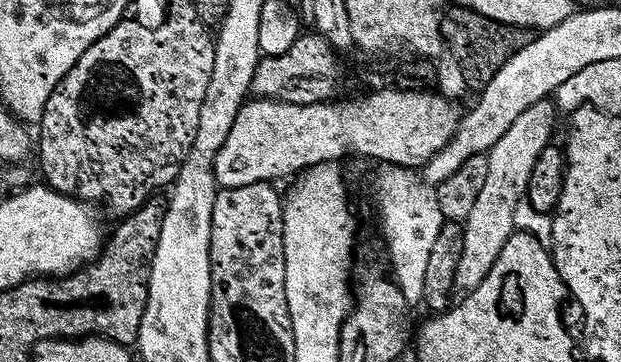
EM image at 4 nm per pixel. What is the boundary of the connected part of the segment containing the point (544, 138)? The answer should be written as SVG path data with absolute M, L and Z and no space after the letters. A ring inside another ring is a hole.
M542 100L535 102L505 128L505 132L487 151L487 163L489 168L485 175L485 184L469 208L469 216L463 219L463 251L457 260L457 272L455 273L455 289L453 291L456 299L463 298L489 272L497 258L497 252L505 244L515 230L513 222L513 208L519 201L525 198L529 172L533 170L533 164L537 164L537 156L552 141L551 124L557 115L557 107L554 101Z

